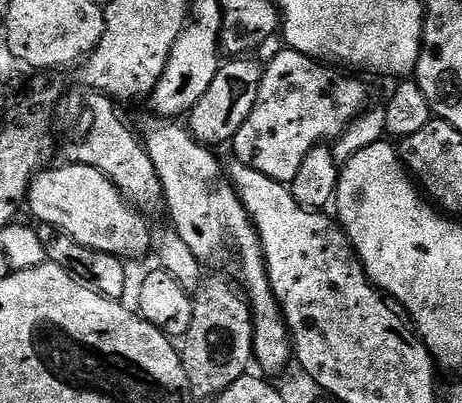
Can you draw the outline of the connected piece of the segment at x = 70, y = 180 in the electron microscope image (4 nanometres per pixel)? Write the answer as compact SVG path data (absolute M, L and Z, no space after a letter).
M62 164L56 170L44 169L34 175L27 189L25 206L39 222L60 230L66 237L97 252L112 254L124 260L139 258L153 246L153 230L147 227L142 213L136 210L119 189L97 168Z

